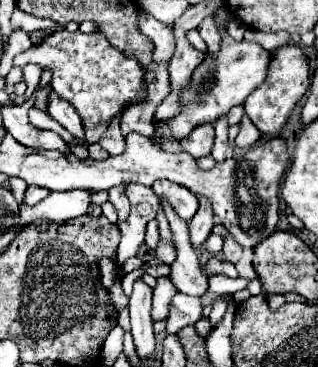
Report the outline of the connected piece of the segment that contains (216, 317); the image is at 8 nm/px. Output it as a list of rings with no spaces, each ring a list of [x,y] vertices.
[[[222,299],[214,301],[212,313],[210,313],[210,317],[208,317],[208,321],[210,321],[210,325],[212,325],[212,327],[216,327],[216,325],[222,321],[222,317],[224,317],[224,311],[226,311],[226,301],[222,301]]]

